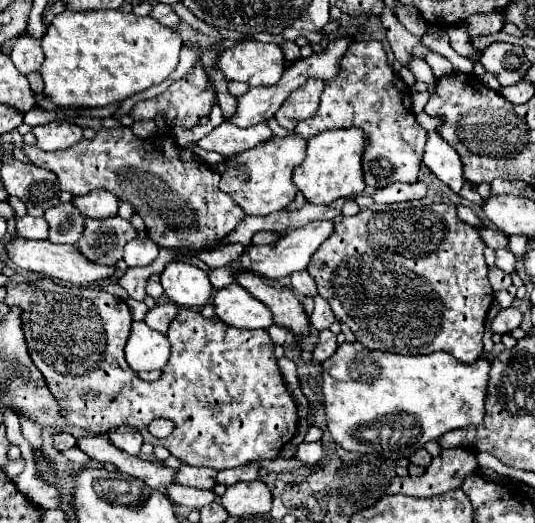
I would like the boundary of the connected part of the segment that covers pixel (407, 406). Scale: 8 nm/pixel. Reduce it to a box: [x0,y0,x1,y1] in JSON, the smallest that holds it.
[320,332,492,460]

